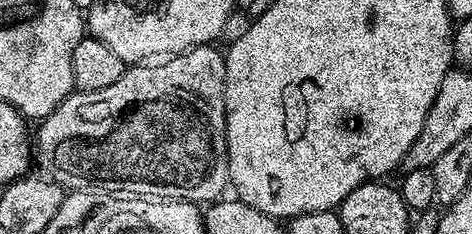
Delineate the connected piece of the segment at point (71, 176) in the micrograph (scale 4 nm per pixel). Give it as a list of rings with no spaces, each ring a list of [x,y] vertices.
[[[202,44],[198,48],[191,48],[188,52],[183,52],[177,56],[171,56],[163,59],[161,62],[146,62],[141,66],[130,66],[127,67],[126,73],[121,76],[118,81],[112,82],[112,86],[104,86],[104,90],[92,90],[91,92],[71,92],[68,99],[64,102],[60,102],[60,106],[56,106],[56,110],[52,114],[48,114],[46,119],[41,121],[37,125],[38,136],[36,132],[36,139],[32,144],[32,152],[36,157],[36,164],[39,164],[41,171],[45,173],[51,180],[55,180],[57,184],[62,185],[63,189],[66,190],[97,190],[102,194],[125,194],[127,196],[141,196],[143,198],[153,198],[156,200],[188,200],[191,202],[214,202],[223,195],[222,192],[227,191],[228,181],[230,179],[230,171],[228,170],[228,158],[226,157],[226,58],[221,51],[217,52],[217,47]]]

